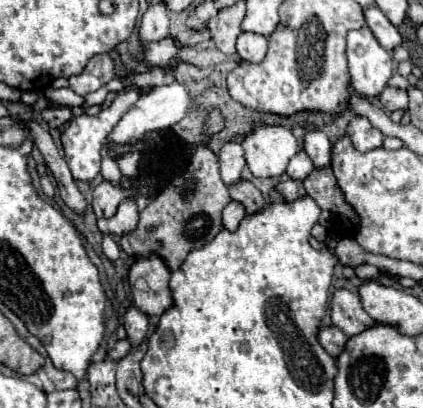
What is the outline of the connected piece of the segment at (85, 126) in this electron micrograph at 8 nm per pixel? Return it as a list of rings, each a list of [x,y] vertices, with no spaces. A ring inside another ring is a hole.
[[[128,84],[126,88],[122,88],[118,92],[118,96],[114,98],[114,102],[106,108],[106,110],[100,110],[98,114],[94,116],[86,116],[82,114],[78,120],[74,118],[66,130],[62,132],[62,146],[64,146],[64,154],[66,154],[66,162],[70,166],[70,172],[74,176],[74,180],[82,180],[82,182],[92,182],[98,174],[100,174],[100,162],[102,162],[102,150],[108,150],[110,156],[114,160],[120,158],[120,154],[116,152],[116,144],[110,140],[110,132],[114,130],[114,126],[120,122],[120,118],[138,102],[138,98],[146,92],[148,88],[138,88],[138,86],[132,86]]]

